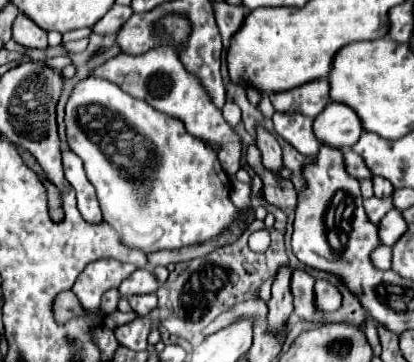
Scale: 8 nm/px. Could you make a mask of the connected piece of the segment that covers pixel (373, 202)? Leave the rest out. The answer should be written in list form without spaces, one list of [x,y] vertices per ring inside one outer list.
[[[389,195],[389,197],[383,197],[383,199],[377,199],[377,197],[369,197],[369,199],[365,199],[365,211],[367,211],[367,217],[369,217],[369,221],[371,223],[379,223],[379,219],[387,213],[387,211],[391,211],[393,209],[393,197]]]

